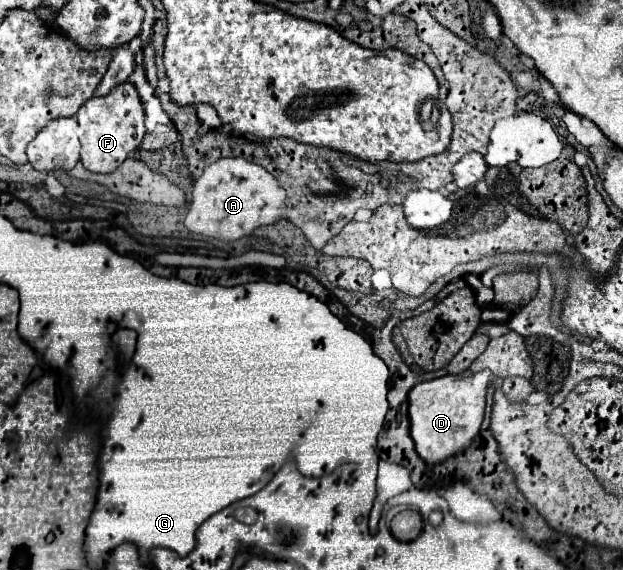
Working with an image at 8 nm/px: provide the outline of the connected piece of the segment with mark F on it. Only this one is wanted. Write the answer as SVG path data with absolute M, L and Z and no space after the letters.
M122 83L116 91L110 91L104 97L88 99L74 119L80 125L80 159L88 171L110 173L114 171L130 153L140 149L144 139L144 107L138 97L138 91L132 83Z

